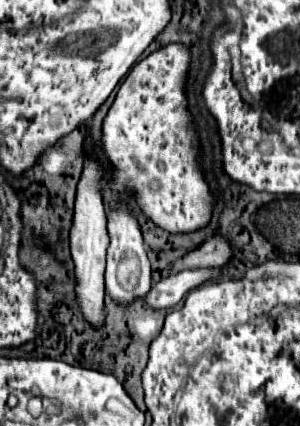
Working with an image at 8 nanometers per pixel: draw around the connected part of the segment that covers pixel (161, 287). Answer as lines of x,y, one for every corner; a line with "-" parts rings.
213,268
213,270
185,270
185,272
179,272
179,274
171,274
171,276
159,280
157,284
153,284
143,300
147,302
149,308
155,308
155,310
173,308
183,300
183,296
189,290
197,288
199,284
203,284
205,280
209,280
217,272
219,272
219,268

